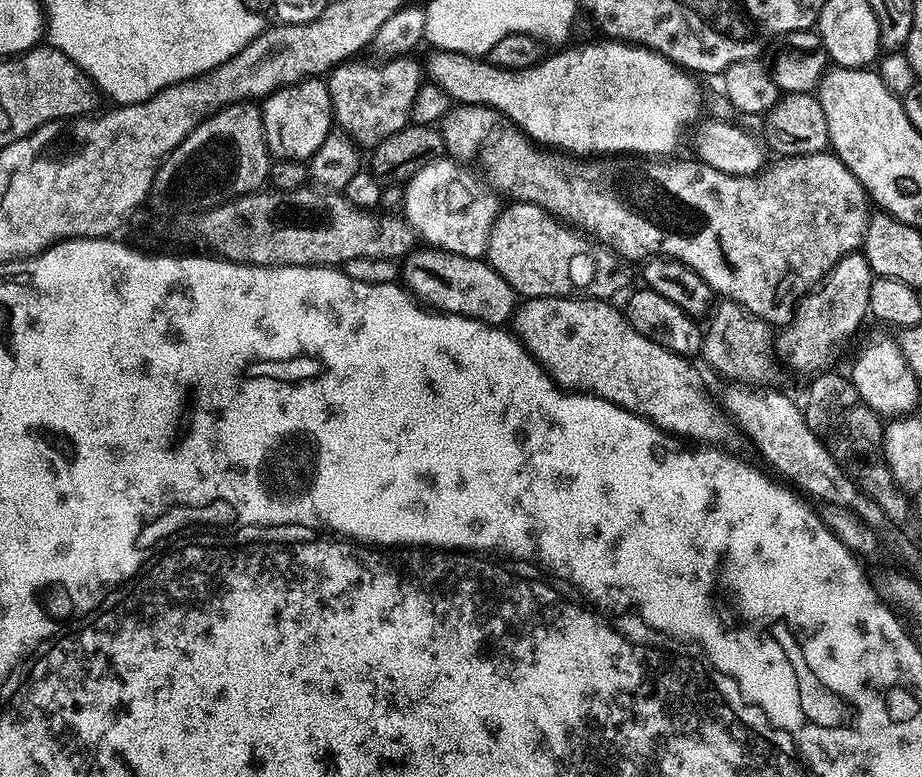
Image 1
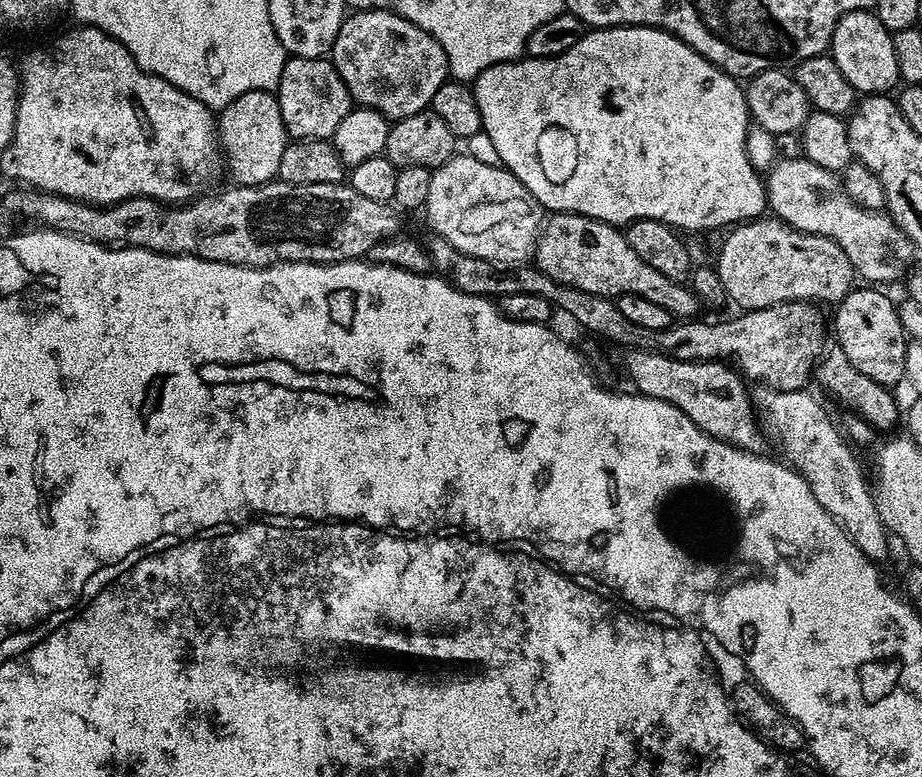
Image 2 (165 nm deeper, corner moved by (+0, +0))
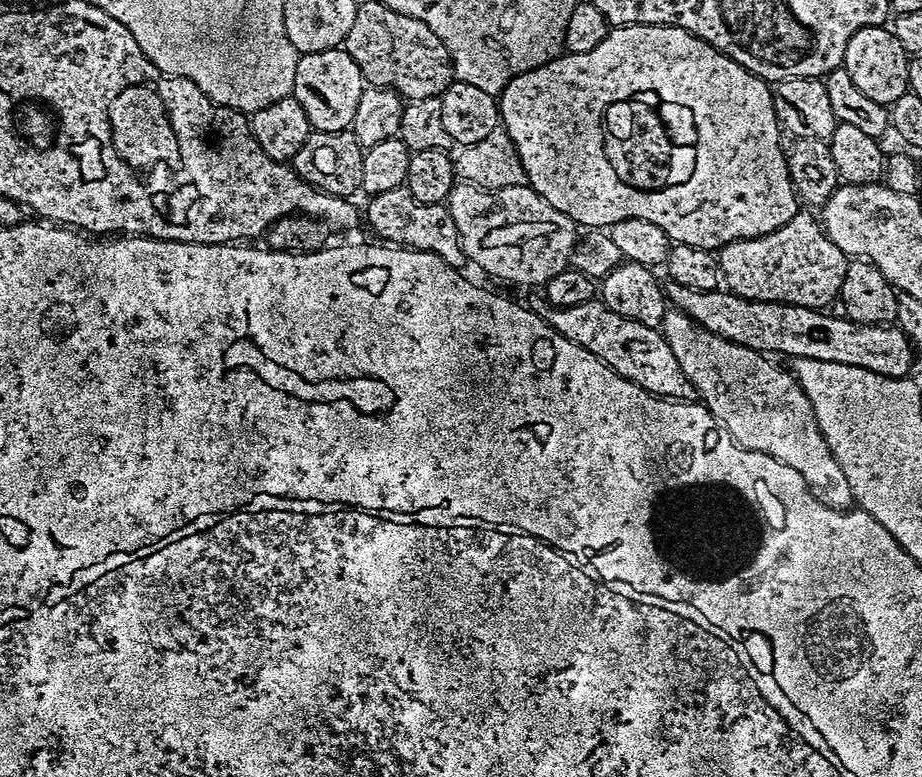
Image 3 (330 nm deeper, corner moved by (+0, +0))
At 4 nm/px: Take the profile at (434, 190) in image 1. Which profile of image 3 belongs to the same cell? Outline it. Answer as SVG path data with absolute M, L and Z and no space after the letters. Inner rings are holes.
M458 182L447 198L469 261L508 284L547 285L554 274L569 267L578 243L578 226L569 216L554 210L527 183L505 189L484 189Z

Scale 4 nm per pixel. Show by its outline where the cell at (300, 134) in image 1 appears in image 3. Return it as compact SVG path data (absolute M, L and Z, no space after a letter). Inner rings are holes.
M341 46L330 50L306 52L298 58L298 70L294 70L293 98L302 106L308 121L318 132L346 132L351 129L358 101L366 81L358 62Z

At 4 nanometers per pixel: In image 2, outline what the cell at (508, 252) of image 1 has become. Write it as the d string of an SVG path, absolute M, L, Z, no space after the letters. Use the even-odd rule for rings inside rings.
M558 212L547 217L544 227L540 229L540 237L536 240L534 264L558 283L586 290L595 296L619 298L626 294L638 294L638 298L647 298L657 306L662 306L662 310L666 310L680 322L693 319L699 313L696 311L701 311L702 308L695 292L687 283L666 278L666 274L661 274L660 271L654 270L654 266L642 262L642 258L638 258L638 254L630 250L628 237L619 227L579 216L576 212Z

